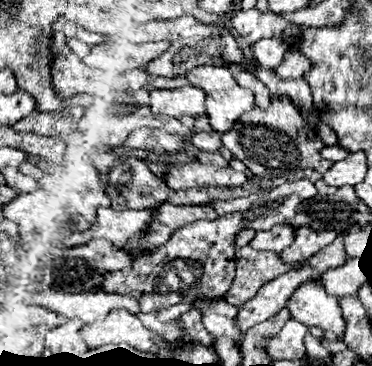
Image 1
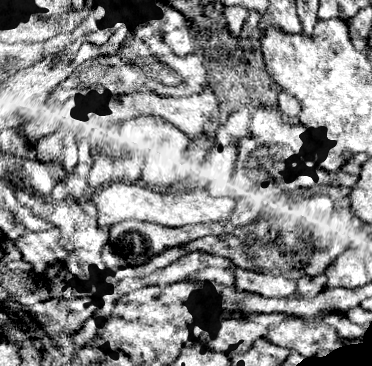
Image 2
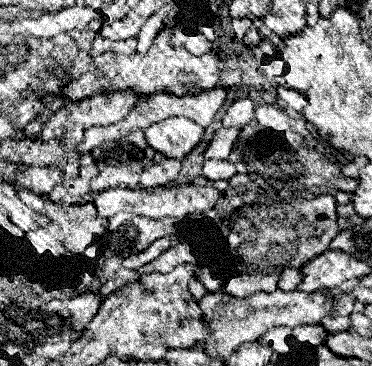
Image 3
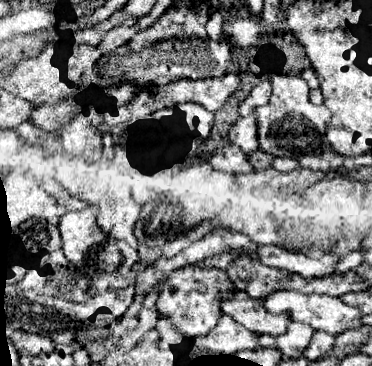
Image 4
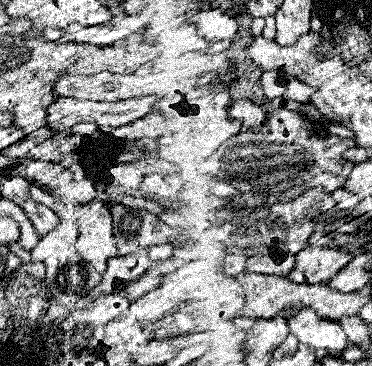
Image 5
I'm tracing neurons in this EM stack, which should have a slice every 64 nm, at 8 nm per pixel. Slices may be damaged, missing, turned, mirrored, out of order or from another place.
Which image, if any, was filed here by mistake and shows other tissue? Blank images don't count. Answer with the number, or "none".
none

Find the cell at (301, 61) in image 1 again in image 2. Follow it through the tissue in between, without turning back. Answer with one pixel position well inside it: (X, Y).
(287, 104)

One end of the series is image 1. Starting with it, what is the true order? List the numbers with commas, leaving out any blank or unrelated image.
1, 5, 3, 2, 4

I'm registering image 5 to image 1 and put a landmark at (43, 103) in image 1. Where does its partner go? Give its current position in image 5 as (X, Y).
(42, 133)

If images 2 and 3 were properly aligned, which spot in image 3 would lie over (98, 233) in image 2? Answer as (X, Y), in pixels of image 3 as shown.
(93, 227)

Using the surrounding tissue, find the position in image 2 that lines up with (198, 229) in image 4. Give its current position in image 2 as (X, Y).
(167, 256)

